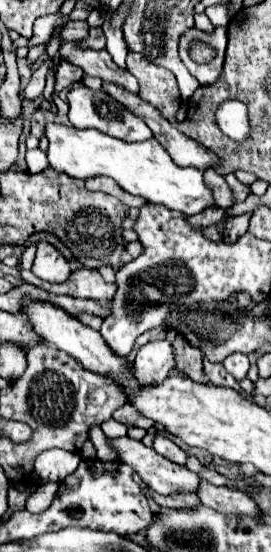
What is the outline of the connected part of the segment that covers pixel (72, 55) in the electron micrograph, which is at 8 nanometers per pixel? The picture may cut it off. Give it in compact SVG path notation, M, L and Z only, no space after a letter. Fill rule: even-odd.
M66 42L60 46L62 58L80 66L88 76L98 76L102 80L112 80L128 92L138 94L138 80L128 70L122 70L114 64L112 56L106 50L78 50L74 42Z

